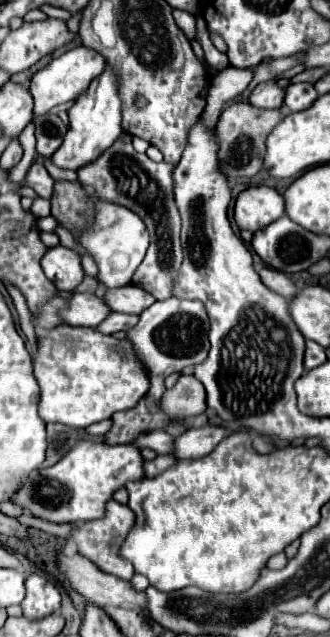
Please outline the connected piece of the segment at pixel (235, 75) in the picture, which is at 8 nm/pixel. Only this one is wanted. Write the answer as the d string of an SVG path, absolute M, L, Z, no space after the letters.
M232 66L218 72L212 78L210 96L206 98L206 110L204 110L204 124L208 128L216 126L216 120L222 112L224 102L240 96L240 92L250 84L250 80L252 80L250 70L240 70L240 68L232 68Z

